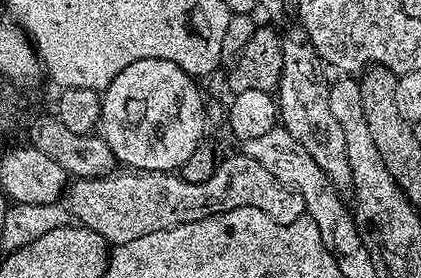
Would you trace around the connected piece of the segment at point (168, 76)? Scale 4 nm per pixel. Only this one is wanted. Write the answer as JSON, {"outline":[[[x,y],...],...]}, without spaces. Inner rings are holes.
{"outline":[[[146,59],[133,61],[133,65],[125,65],[117,77],[113,77],[111,84],[102,92],[101,113],[99,114],[98,134],[107,142],[109,149],[113,149],[116,160],[123,163],[124,168],[135,171],[166,171],[178,172],[185,160],[191,156],[193,149],[204,142],[203,122],[207,115],[203,112],[203,95],[192,76],[185,73],[173,61],[160,59]]]}

